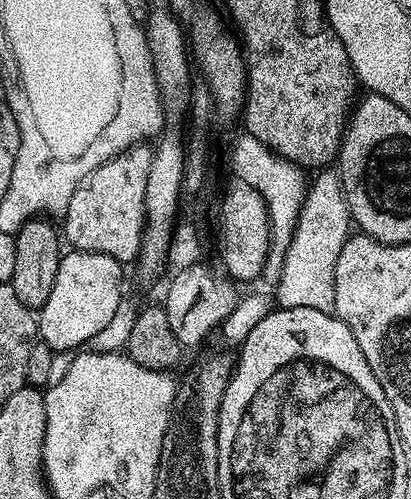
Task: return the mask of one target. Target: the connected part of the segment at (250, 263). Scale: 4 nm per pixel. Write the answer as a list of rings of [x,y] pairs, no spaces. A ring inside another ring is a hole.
[[[229,179],[228,189],[220,200],[220,213],[216,216],[216,248],[220,251],[223,271],[233,281],[261,279],[270,246],[270,222],[266,202],[253,186],[242,180]]]

